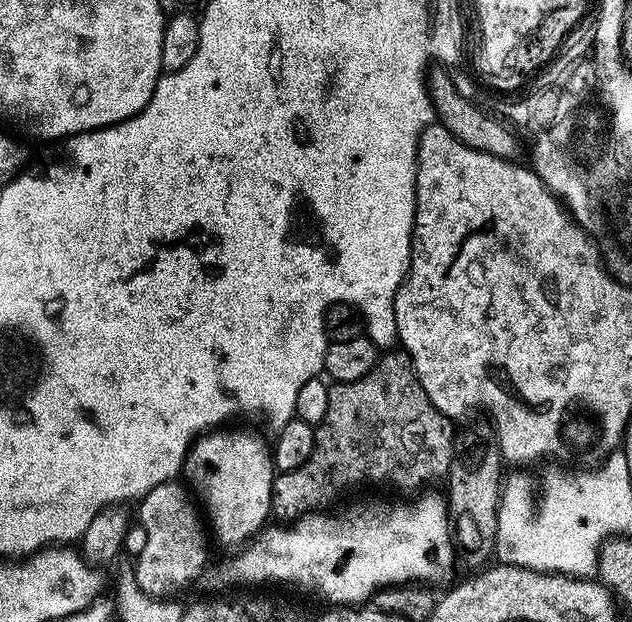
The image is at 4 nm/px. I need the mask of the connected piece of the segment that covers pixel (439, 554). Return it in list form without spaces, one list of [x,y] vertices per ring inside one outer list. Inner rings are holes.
[[[445,503],[402,504],[383,520],[378,504],[354,504],[335,516],[326,515],[311,512],[289,526],[263,528],[231,558],[227,578],[242,584],[299,584],[315,588],[327,605],[358,606],[371,599],[374,588],[411,582],[435,586],[454,572],[456,545]]]

